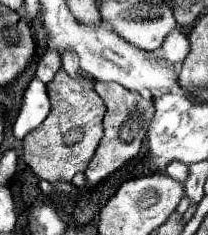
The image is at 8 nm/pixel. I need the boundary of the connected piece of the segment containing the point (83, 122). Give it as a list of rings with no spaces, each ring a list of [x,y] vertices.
[[[60,69],[46,87],[52,101],[52,111],[44,123],[24,137],[22,157],[38,179],[44,179],[52,185],[70,183],[76,173],[86,171],[102,139],[102,119],[106,107],[94,91],[94,81],[88,77],[70,77],[64,69]]]

